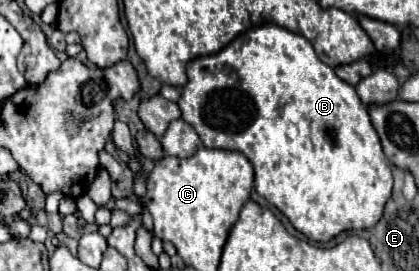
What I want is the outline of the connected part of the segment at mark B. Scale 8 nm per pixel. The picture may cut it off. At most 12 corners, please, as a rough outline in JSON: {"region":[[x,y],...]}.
{"region":[[275,24],[191,60],[179,108],[309,240],[383,218],[367,106]]}

